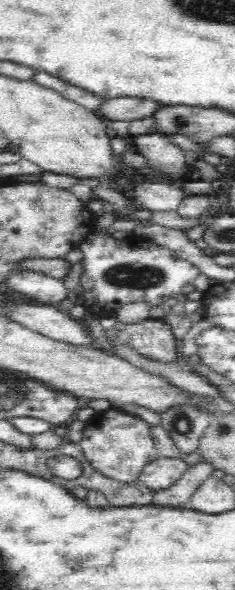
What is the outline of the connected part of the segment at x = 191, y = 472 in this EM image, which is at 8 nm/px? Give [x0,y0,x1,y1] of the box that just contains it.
[152,459,214,508]

